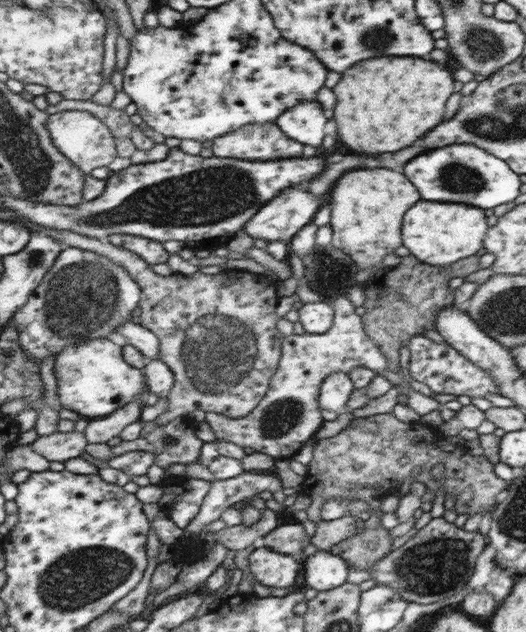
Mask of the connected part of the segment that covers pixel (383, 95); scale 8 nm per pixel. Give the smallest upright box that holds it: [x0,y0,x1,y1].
[334,58,452,154]

